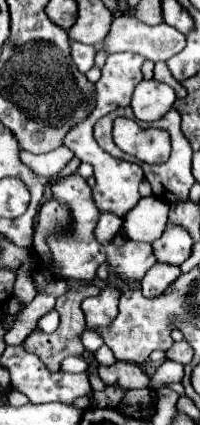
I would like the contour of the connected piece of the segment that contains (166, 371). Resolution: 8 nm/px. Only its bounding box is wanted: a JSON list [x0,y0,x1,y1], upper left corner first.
[150,359,184,391]

